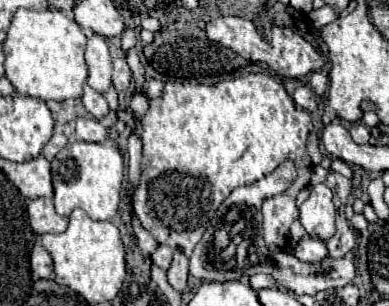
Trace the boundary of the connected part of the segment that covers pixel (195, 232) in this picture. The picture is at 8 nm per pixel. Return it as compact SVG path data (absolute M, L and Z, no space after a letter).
M248 74L242 78L225 79L218 84L204 84L194 80L172 80L164 84L158 98L150 100L148 112L140 118L142 124L142 176L134 192L134 212L142 224L160 244L180 250L190 258L194 246L202 240L210 218L216 214L218 204L238 186L252 184L258 178L270 174L282 160L294 160L298 178L286 194L266 200L264 204L264 242L268 250L280 252L288 246L290 224L296 220L294 200L298 192L308 186L312 174L312 160L306 150L308 136L312 132L312 118L306 110L294 106L292 96L284 90L278 77L268 74Z

